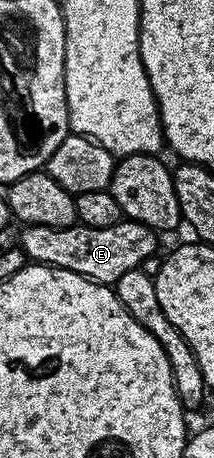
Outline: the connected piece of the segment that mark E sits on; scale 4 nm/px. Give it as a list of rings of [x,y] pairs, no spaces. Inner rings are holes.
[[[123,218],[115,226],[106,226],[104,230],[74,226],[71,228],[52,228],[51,226],[22,227],[19,247],[30,261],[48,264],[51,268],[71,270],[75,274],[94,280],[97,284],[116,285],[127,270],[140,268],[143,258],[158,251],[158,233],[141,224],[138,220]]]

